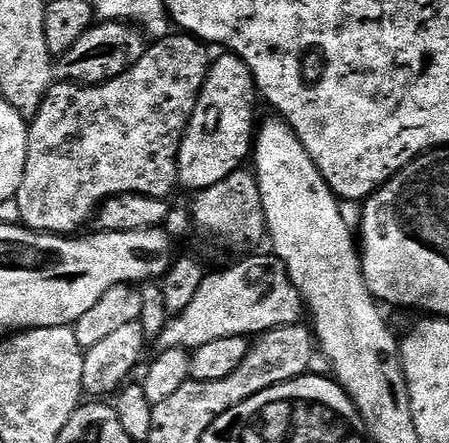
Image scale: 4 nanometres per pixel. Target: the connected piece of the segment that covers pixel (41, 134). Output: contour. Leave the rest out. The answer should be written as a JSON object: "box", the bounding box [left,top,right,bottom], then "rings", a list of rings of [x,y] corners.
{"box":[16,33,211,237],"rings":[[[170,33],[163,39],[156,40],[152,45],[146,46],[143,57],[127,73],[115,77],[106,83],[100,83],[94,87],[83,87],[80,83],[54,82],[53,87],[47,93],[43,105],[32,116],[29,126],[29,144],[27,145],[26,169],[23,172],[23,183],[19,186],[16,196],[19,205],[19,217],[21,223],[30,231],[39,231],[47,235],[64,235],[73,237],[85,222],[96,216],[100,206],[105,200],[116,195],[146,195],[156,199],[165,199],[173,190],[178,190],[177,182],[177,154],[181,148],[181,139],[185,135],[187,125],[193,116],[193,110],[197,104],[199,93],[203,89],[203,81],[209,72],[211,62],[210,48],[202,40],[188,33]]]}

